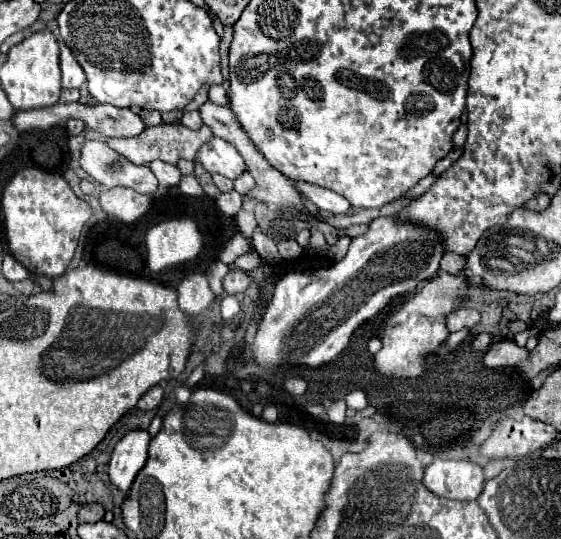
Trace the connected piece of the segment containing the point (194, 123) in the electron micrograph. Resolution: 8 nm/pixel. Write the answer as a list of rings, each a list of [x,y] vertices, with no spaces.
[[[186,111],[184,117],[182,117],[182,125],[186,125],[188,129],[200,129],[202,127],[202,119],[200,119],[200,113],[198,111]]]

